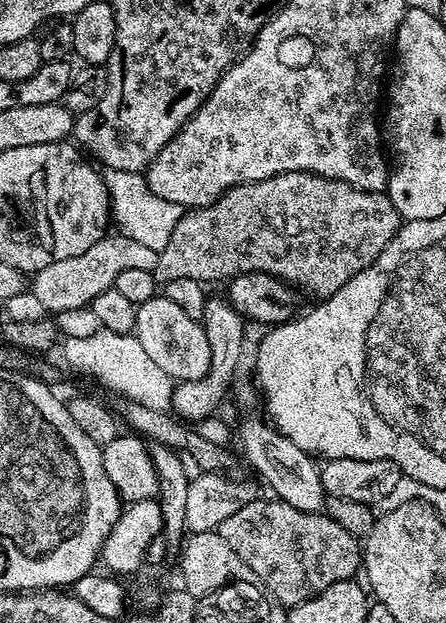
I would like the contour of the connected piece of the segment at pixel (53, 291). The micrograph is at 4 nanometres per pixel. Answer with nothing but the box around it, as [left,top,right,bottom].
[32,233,158,313]

